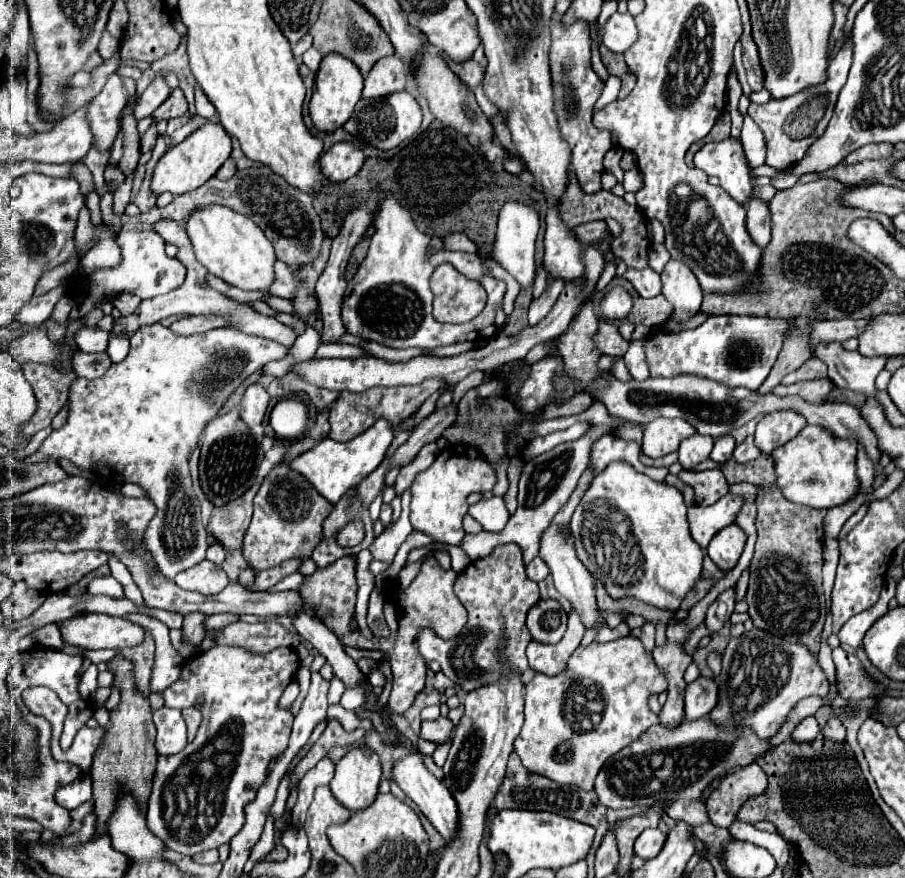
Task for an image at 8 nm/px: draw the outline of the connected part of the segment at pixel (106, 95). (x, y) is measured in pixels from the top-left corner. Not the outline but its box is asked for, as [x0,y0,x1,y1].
[89,75,125,151]

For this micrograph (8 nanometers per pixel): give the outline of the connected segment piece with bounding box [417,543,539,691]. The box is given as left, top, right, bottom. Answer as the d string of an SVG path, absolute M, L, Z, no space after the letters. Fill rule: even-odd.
M505 543L497 545L487 557L471 561L455 581L455 595L467 609L469 621L461 629L461 633L449 641L433 637L429 629L421 631L417 643L423 659L437 661L441 665L441 671L453 683L457 683L465 691L473 691L507 673L497 661L499 641L505 639L509 645L507 657L511 667L525 671L529 667L525 647L531 641L531 633L525 627L525 615L539 601L539 587L525 575L521 549L515 543Z

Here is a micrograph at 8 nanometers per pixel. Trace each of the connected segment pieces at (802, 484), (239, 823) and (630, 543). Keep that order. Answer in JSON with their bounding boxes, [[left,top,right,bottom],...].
[[773,425,859,509],[147,645,301,857],[571,461,703,611]]

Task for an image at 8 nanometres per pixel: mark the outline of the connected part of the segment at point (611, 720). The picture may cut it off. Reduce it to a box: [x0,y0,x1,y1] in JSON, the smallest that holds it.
[515,635,665,791]

